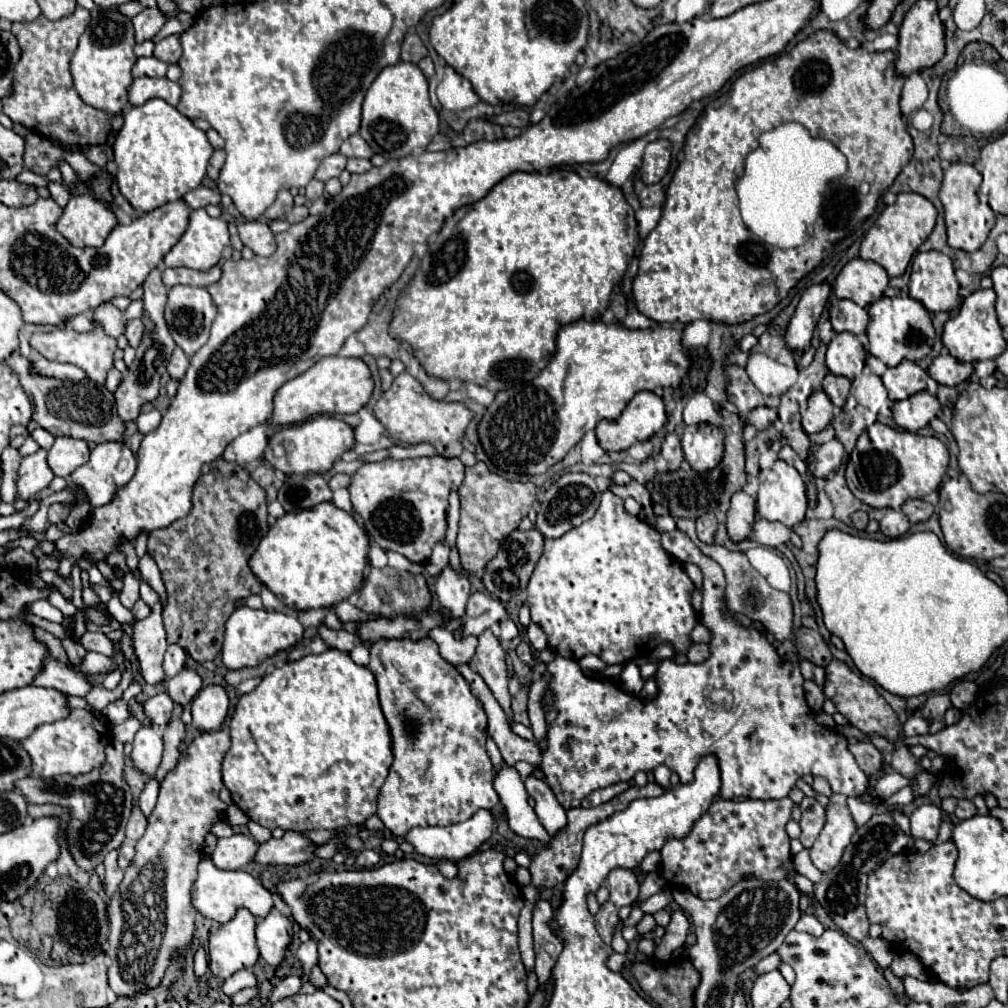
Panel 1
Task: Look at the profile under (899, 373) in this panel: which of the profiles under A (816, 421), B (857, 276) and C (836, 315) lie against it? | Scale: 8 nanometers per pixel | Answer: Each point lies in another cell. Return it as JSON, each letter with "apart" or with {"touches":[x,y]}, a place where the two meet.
{"A":"apart","B":"apart","C":"apart"}

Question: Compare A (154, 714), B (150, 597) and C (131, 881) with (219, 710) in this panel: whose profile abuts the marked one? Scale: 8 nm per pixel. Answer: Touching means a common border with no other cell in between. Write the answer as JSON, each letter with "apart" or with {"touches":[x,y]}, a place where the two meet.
{"A":"apart","B":"apart","C":{"touches":[210,730]}}

